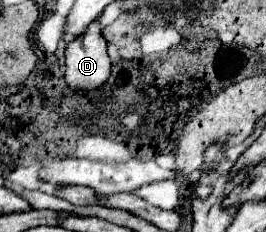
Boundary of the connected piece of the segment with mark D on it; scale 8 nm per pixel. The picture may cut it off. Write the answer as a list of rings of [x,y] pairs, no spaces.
[[[96,19],[66,47],[66,81],[76,91],[90,91],[100,87],[108,75],[110,57],[106,55],[106,39]]]

